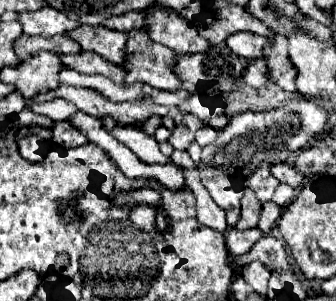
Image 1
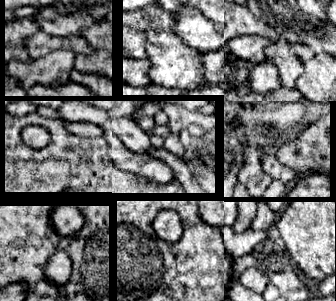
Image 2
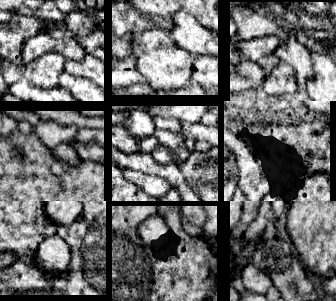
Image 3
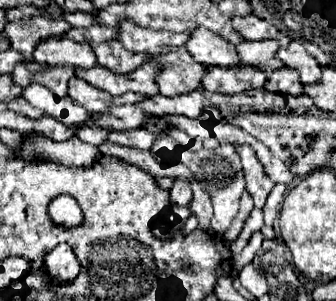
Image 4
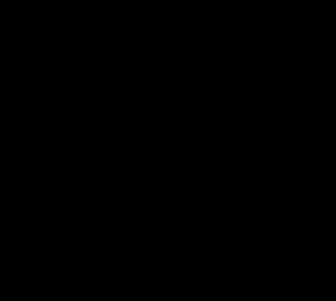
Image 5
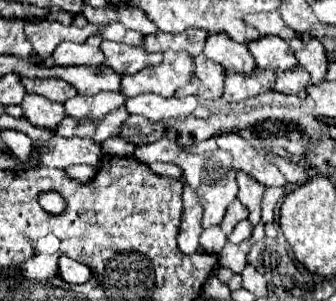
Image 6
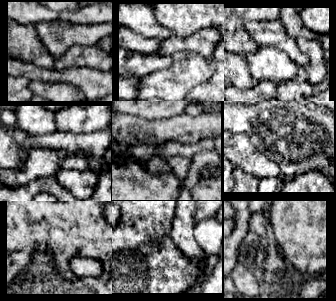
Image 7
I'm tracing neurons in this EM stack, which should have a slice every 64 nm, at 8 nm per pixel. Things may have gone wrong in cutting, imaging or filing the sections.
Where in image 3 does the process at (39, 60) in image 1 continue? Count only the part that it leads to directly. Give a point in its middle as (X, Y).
(44, 72)

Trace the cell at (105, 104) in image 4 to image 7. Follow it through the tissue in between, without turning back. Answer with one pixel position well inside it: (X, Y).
(79, 119)

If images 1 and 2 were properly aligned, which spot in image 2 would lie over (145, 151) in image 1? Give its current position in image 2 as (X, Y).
(136, 143)

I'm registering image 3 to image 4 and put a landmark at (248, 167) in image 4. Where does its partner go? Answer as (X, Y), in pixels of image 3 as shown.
(241, 168)

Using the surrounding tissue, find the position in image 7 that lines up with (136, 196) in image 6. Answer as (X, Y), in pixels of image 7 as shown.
(133, 194)

